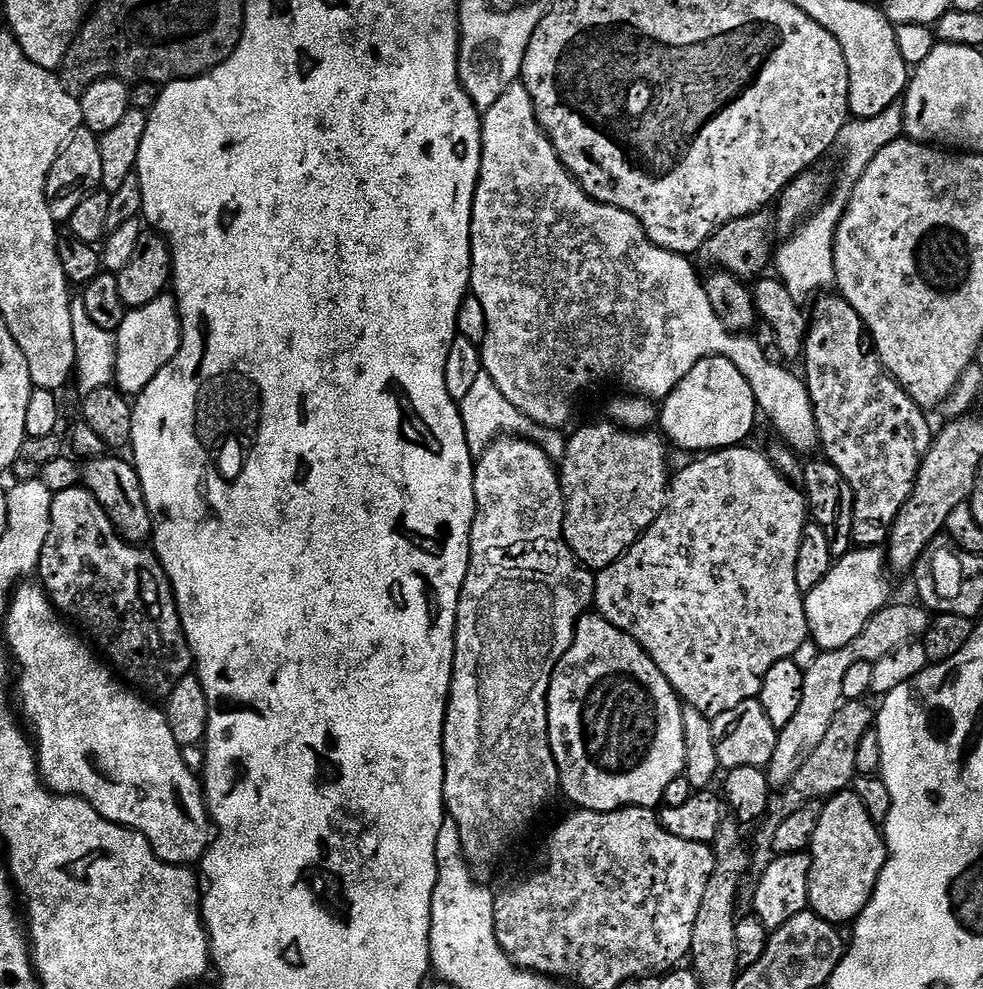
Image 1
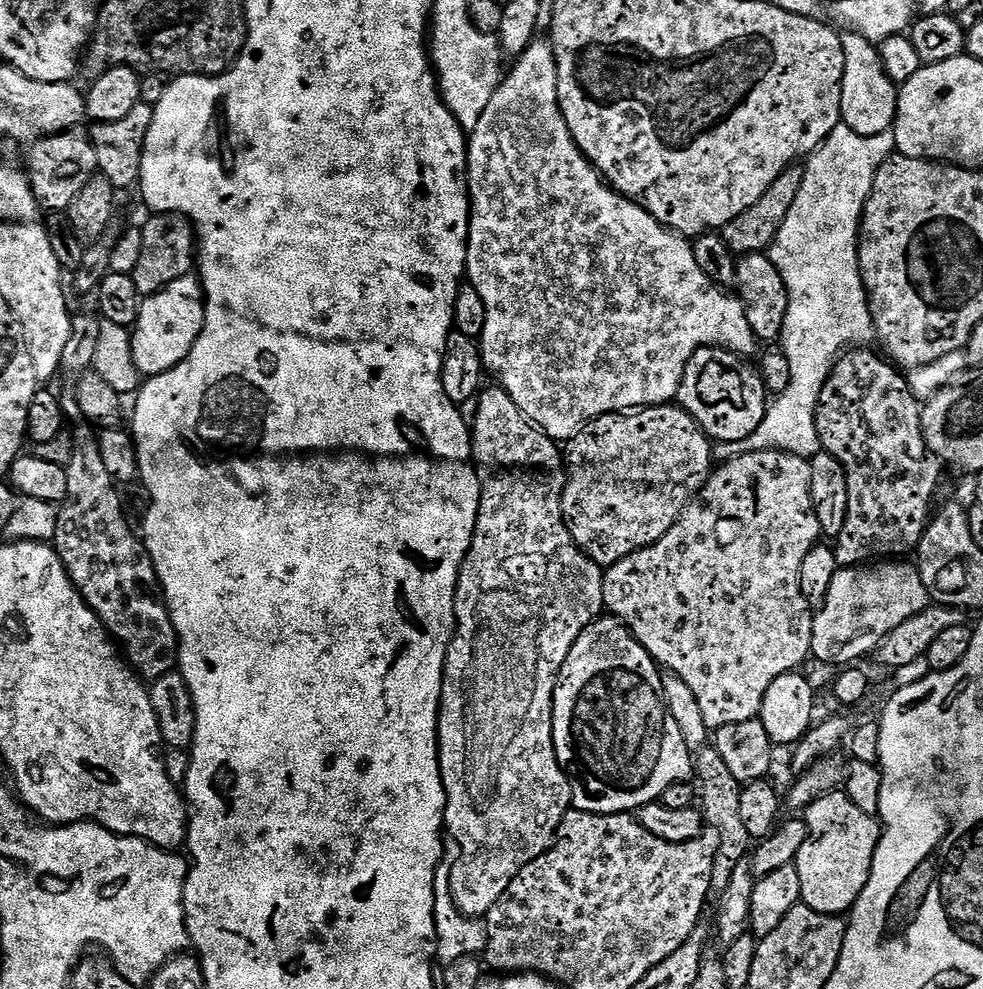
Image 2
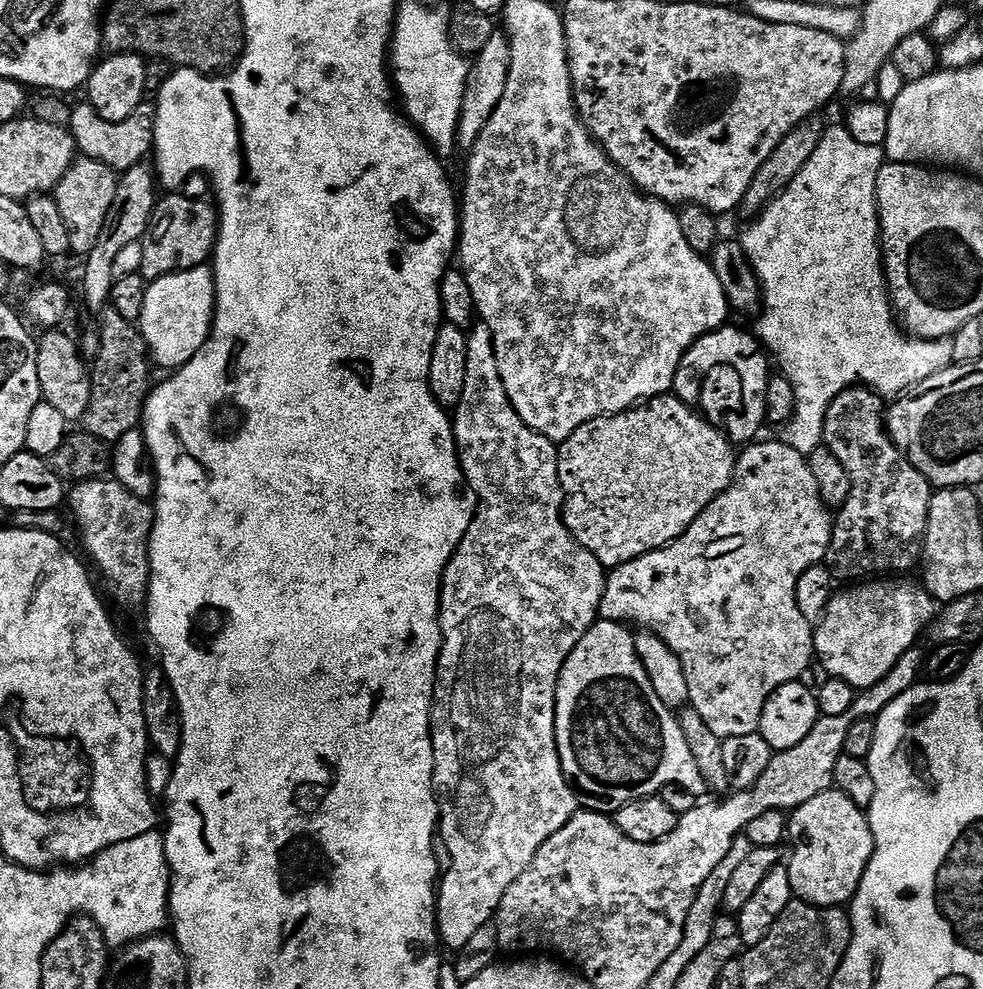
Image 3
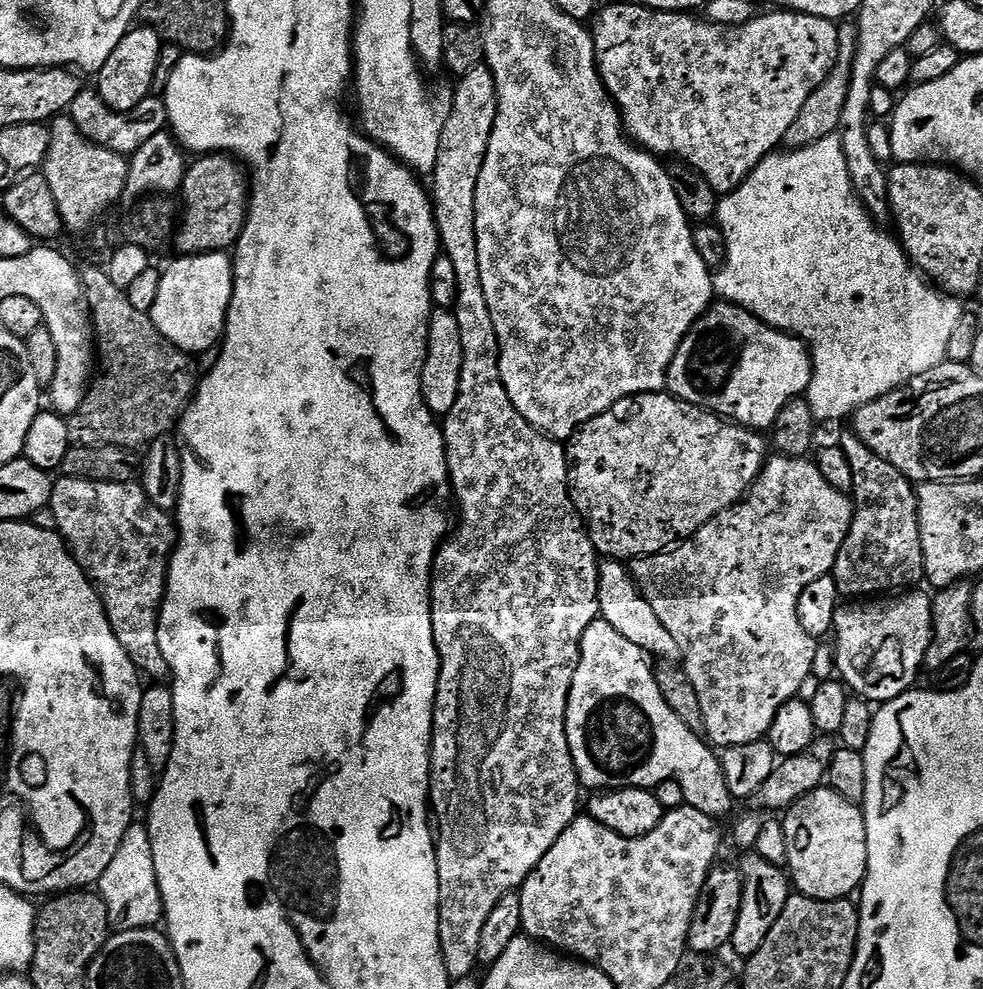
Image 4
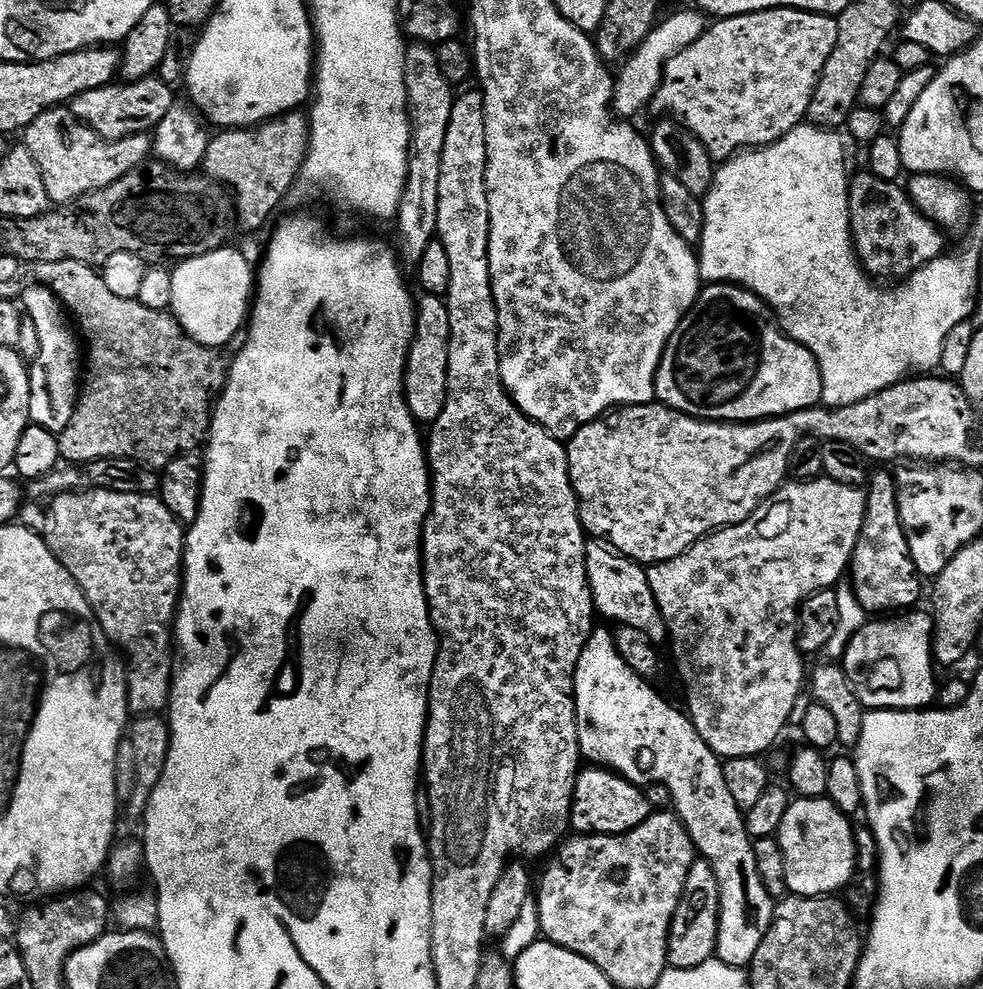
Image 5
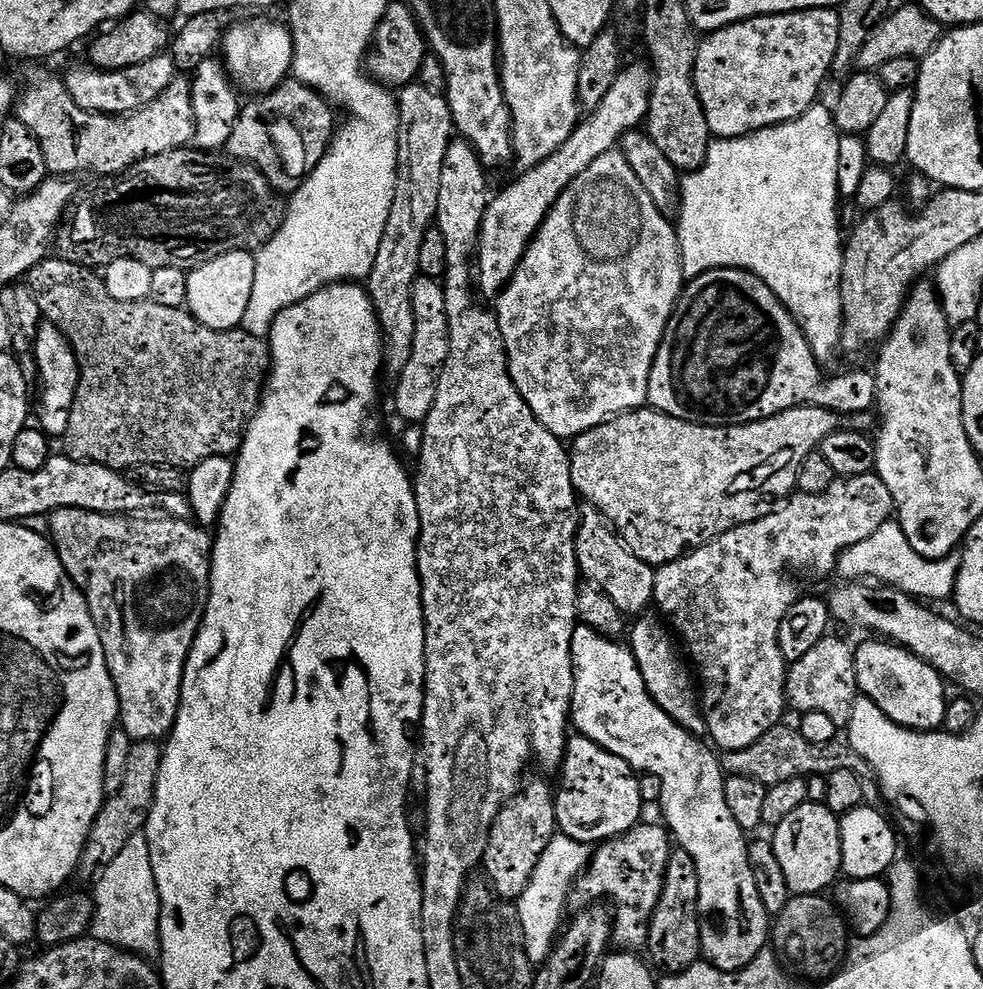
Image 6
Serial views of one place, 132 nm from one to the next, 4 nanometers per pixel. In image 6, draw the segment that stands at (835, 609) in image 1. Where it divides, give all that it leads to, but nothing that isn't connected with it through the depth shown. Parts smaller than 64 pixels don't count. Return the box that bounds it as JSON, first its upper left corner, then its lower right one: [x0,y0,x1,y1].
[858,643,949,732]

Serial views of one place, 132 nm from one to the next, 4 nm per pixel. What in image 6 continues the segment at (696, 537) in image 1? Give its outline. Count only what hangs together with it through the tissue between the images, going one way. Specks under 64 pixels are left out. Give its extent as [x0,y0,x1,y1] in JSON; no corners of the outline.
[654,472,894,752]

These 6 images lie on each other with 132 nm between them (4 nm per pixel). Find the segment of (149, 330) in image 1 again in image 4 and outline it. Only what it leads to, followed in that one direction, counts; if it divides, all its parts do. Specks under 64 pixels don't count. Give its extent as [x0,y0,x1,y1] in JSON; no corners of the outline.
[151,252,232,352]

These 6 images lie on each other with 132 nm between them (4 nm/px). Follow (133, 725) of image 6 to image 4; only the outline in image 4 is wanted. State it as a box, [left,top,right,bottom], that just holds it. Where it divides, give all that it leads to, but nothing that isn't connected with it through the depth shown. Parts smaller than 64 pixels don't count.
[50,475,178,681]

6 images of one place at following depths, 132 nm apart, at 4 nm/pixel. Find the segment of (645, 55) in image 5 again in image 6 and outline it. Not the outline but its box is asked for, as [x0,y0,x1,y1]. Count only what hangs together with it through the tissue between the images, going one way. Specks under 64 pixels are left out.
[474,63,654,298]

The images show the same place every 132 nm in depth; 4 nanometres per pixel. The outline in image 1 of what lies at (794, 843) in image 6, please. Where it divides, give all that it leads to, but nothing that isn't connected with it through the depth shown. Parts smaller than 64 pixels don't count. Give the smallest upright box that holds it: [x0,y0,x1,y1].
[809,790,888,926]

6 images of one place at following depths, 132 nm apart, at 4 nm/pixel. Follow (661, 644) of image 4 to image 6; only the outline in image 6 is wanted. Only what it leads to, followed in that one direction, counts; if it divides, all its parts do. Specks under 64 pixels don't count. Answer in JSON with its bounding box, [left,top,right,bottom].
[576,503,656,612]

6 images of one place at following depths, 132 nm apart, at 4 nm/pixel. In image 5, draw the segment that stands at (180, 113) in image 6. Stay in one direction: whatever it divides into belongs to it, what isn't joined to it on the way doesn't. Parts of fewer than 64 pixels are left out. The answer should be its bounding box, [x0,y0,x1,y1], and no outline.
[23,106,153,206]

